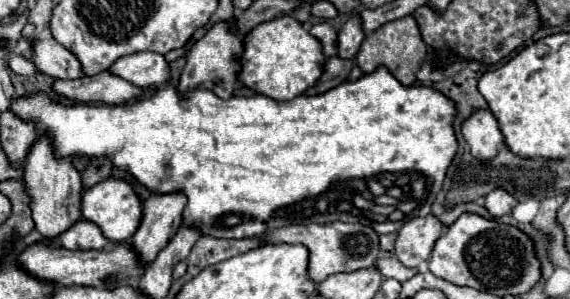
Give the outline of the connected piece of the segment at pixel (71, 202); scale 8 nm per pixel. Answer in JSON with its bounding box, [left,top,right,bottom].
[25,138,81,240]

